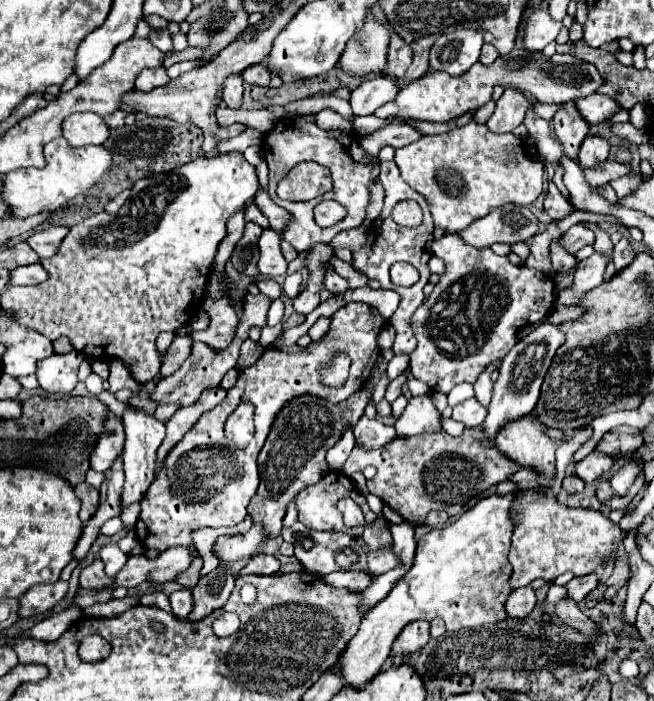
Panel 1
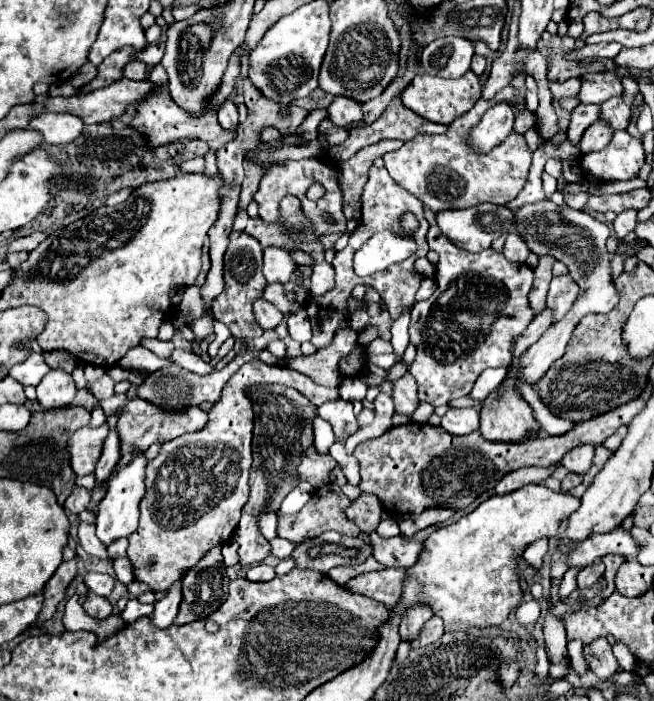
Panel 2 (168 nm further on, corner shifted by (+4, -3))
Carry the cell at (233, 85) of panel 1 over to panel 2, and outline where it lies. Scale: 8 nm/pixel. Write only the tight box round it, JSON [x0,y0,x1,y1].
[218,101,238,131]

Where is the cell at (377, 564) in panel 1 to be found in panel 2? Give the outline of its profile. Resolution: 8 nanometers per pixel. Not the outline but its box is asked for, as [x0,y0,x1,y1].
[368,532,424,567]

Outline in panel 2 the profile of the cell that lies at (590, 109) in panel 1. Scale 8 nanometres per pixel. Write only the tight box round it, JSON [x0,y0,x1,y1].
[600,97,632,129]

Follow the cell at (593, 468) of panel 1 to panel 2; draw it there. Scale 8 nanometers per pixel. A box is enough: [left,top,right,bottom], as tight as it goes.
[560,445,594,475]

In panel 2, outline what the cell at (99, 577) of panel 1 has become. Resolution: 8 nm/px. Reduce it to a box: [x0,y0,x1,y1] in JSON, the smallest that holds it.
[82,591,112,619]

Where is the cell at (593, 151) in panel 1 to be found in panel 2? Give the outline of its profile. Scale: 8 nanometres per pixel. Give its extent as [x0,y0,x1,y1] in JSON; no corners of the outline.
[580,119,614,153]

